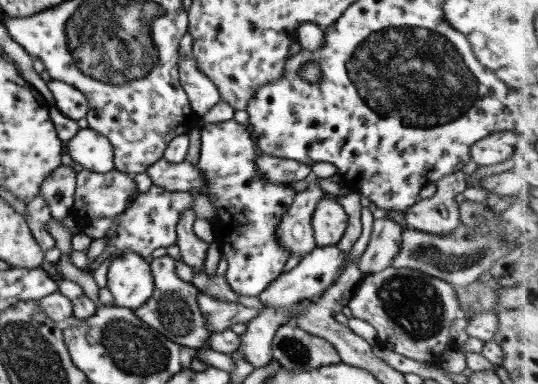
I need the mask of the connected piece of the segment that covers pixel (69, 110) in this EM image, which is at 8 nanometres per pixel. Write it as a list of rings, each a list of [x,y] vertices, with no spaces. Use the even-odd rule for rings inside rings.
[[[52,79],[47,81],[46,85],[52,94],[53,106],[64,117],[76,121],[87,115],[88,105],[86,99],[74,87]]]

